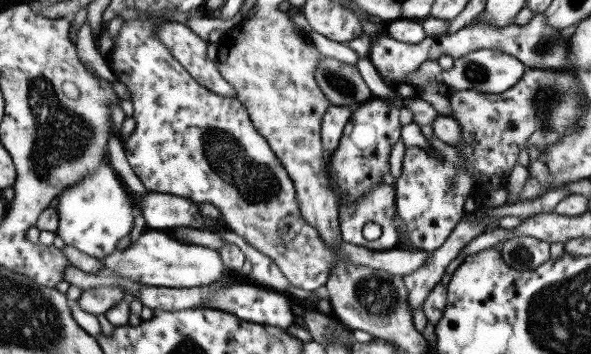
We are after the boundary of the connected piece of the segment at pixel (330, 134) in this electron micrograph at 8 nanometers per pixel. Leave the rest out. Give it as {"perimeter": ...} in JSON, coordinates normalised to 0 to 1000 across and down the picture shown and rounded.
{"perimeter":[[[557,297],[557,305],[543,328],[541,407],[550,429],[550,452],[558,429],[570,421],[577,393],[584,347],[591,339],[594,314],[587,299]]]}

